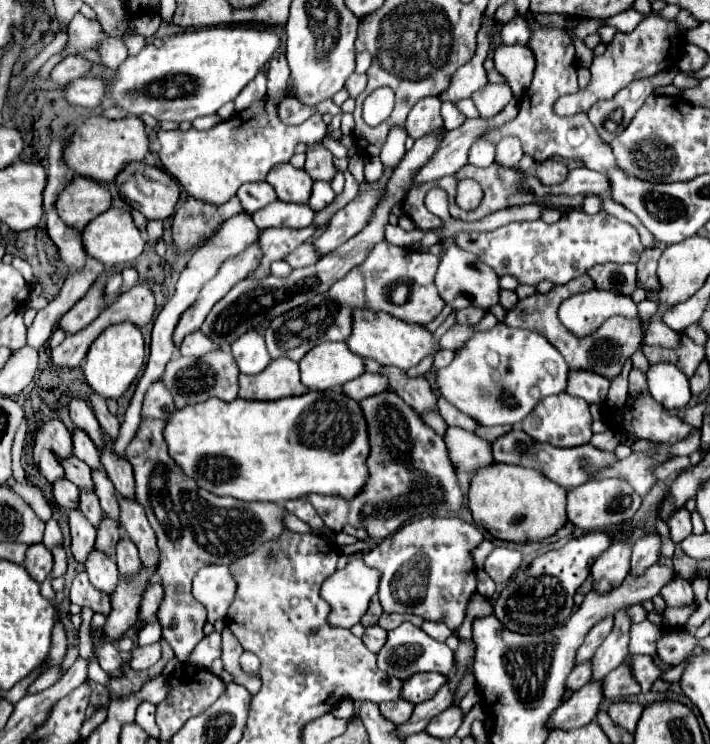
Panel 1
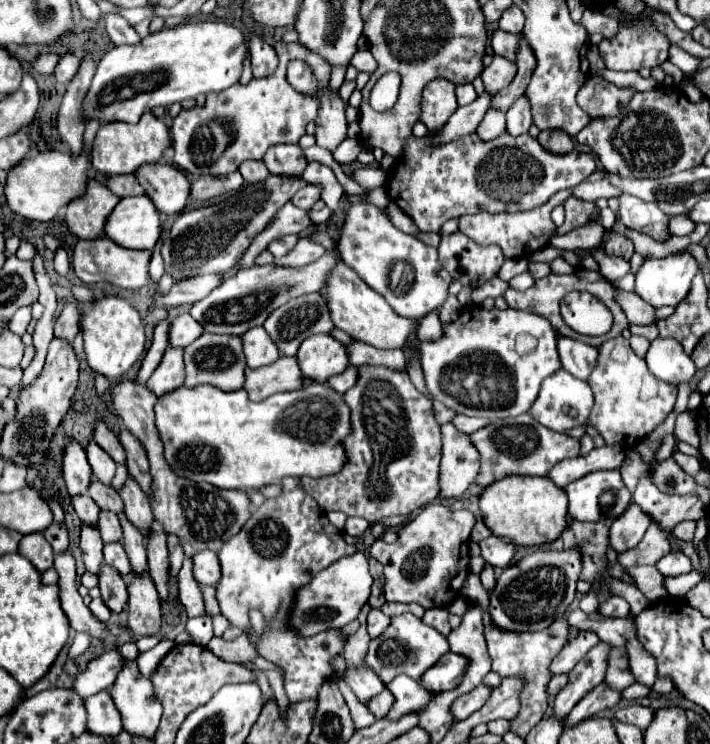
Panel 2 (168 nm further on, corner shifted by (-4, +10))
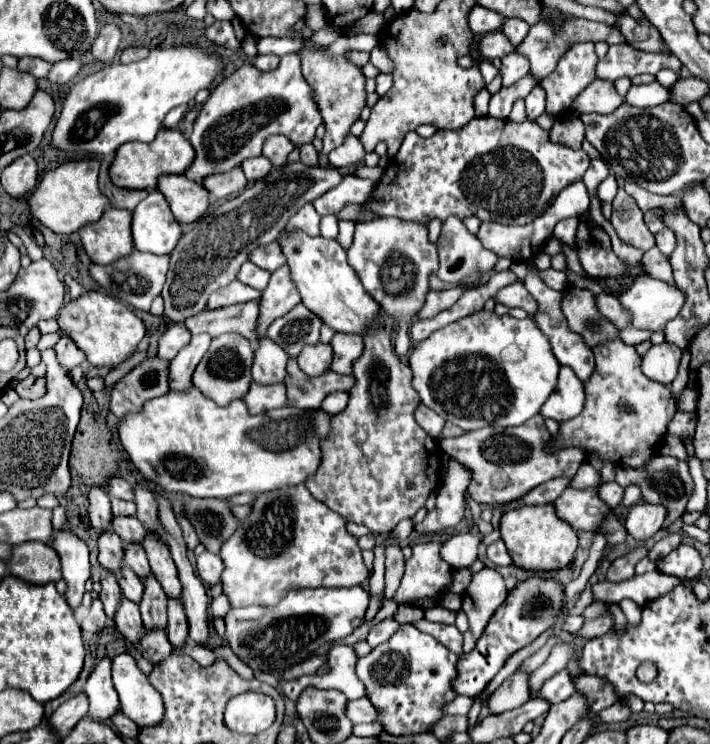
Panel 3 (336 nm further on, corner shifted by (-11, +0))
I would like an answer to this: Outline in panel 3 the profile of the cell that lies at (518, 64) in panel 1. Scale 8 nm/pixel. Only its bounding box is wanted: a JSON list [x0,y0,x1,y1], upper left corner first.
[479,32,513,58]

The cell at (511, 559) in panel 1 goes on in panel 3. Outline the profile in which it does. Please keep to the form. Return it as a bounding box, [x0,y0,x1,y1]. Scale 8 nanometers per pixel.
[487,540,513,566]

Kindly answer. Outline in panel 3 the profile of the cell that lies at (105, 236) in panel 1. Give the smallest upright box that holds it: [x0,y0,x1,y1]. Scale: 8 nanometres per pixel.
[133,190,183,254]

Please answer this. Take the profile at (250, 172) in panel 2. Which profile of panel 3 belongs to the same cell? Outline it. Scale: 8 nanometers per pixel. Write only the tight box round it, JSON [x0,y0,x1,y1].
[241,156,273,182]

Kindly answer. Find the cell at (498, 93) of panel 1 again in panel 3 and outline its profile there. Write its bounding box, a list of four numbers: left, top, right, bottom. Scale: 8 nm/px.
[499,52,529,86]

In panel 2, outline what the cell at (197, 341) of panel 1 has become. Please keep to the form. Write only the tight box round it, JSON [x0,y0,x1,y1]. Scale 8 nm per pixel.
[168,314,202,346]

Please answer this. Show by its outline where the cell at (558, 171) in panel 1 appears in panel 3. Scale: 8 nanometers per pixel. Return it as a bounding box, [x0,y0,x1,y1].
[549,116,585,150]

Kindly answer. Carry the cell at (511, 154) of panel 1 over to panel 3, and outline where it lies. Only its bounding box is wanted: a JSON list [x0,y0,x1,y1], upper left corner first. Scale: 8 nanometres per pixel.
[525,86,545,122]

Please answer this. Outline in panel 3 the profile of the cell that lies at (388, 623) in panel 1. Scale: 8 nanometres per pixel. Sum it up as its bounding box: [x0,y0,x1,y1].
[393,606,423,624]

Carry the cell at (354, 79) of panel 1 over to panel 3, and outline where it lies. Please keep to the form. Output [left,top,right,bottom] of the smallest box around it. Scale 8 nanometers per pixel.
[369,46,391,72]

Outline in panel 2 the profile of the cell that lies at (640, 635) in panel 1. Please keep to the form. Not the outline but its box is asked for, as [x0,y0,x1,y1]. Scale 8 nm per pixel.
[568,610,636,646]

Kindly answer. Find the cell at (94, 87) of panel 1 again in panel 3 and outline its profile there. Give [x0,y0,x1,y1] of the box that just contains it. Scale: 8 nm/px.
[49,58,81,84]

